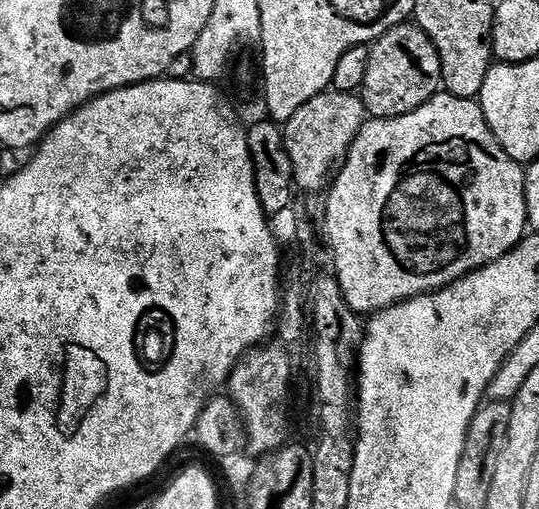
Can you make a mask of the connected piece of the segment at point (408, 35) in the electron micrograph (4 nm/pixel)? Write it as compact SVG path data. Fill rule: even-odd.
M418 25L394 26L370 47L370 51L365 90L371 93L370 105L374 117L393 118L397 114L408 114L440 93L445 82L443 60L439 57L435 43Z

